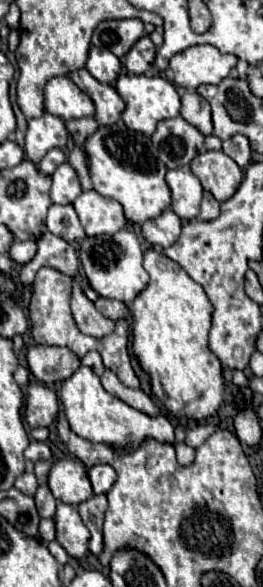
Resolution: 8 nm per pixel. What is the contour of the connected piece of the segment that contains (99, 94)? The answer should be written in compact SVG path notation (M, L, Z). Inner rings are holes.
M78 69L78 71L70 73L70 77L92 99L92 103L96 107L94 117L98 123L108 127L120 119L120 115L124 111L124 101L118 95L118 91L114 89L114 85L96 83L96 79L92 79L88 69Z

